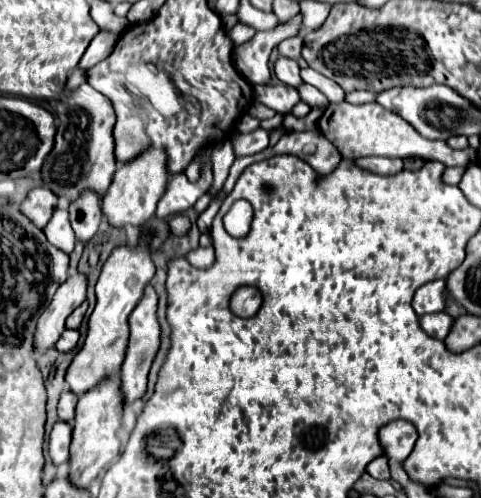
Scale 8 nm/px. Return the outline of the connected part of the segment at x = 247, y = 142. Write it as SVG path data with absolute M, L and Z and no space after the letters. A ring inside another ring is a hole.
M255 129L247 135L235 135L231 139L233 143L233 149L235 149L235 155L255 155L255 153L261 153L263 149L267 149L269 145L269 131L265 129Z

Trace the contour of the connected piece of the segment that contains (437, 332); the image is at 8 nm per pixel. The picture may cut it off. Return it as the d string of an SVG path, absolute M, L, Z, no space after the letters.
M433 313L433 315L421 315L421 327L437 339L445 339L453 327L453 317L447 313Z

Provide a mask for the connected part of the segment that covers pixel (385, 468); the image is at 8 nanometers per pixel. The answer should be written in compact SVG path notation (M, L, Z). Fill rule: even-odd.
M379 455L377 459L373 459L369 465L367 465L367 473L375 479L389 479L389 463L387 463L387 457L385 455Z

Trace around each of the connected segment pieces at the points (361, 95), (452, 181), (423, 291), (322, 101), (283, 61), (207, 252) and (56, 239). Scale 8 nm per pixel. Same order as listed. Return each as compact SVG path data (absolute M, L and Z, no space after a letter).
M351 91L347 93L347 101L349 103L373 103L375 101L375 93L371 91Z
M447 167L445 169L445 175L443 175L443 181L449 183L449 185L459 185L463 173L465 173L463 167Z
M441 279L425 283L423 287L417 289L413 297L413 307L417 307L417 303L431 303L431 309L441 311L443 309L443 289L445 289L445 281Z
M303 83L301 87L297 87L297 91L299 91L301 101L303 101L303 103L307 103L309 107L323 107L323 109L327 109L327 107L329 107L327 97L325 97L319 89L315 89L313 85Z
M279 57L275 61L275 67L273 67L273 73L275 77L285 83L285 85L291 85L291 87L297 87L301 85L301 77L299 77L299 67L297 67L297 61L293 59L287 59L287 57Z
M197 247L197 249L189 251L189 253L185 255L185 259L187 259L193 267L197 267L197 269L207 269L207 267L213 265L215 253L213 253L213 247Z
M57 209L49 221L49 225L45 227L45 235L49 239L49 243L53 243L55 247L59 247L65 253L71 253L75 247L75 235L69 223L69 215L63 209Z

